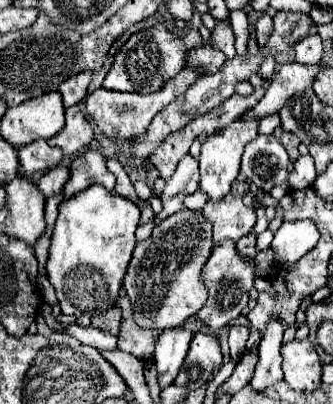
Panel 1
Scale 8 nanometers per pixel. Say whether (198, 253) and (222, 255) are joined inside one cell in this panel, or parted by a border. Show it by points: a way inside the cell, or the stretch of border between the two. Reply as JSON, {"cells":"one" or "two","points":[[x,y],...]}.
{"cells":"two","points":[[196,316],[196,313],[206,304],[208,298],[207,289],[201,280],[201,272],[215,246]]}

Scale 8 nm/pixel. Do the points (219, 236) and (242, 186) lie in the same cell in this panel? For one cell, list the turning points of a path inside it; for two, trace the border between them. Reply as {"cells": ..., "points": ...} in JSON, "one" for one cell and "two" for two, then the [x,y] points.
{"cells":"one","points":[[233,211]]}

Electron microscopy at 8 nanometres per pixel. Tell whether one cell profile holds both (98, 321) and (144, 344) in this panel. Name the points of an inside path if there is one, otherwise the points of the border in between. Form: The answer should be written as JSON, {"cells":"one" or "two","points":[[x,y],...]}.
{"cells":"two","points":[[117,336],[120,332],[122,322],[121,309],[118,305]]}

